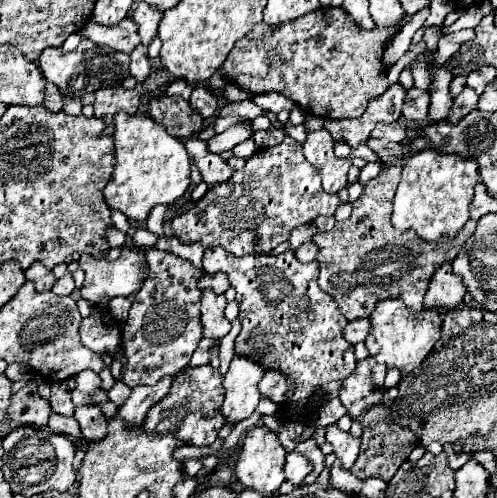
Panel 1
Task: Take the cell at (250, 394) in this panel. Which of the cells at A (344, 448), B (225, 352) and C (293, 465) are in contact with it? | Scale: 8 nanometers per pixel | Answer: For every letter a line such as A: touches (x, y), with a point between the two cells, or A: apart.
A: apart
B: touches (228, 365)
C: apart

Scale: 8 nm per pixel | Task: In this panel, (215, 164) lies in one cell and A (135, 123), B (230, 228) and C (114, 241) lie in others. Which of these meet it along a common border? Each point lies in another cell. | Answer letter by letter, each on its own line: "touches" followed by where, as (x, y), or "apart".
A: touches (187, 152)
B: touches (224, 181)
C: apart

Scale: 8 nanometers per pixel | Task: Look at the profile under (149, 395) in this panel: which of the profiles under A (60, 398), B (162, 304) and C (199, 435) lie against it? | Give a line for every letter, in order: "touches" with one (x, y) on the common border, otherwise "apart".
A: apart
B: touches (156, 381)
C: touches (160, 399)

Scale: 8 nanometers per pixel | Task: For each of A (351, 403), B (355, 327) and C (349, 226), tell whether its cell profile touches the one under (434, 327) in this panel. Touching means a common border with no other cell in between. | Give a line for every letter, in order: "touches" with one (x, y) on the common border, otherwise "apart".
A: touches (378, 362)
B: touches (369, 329)
C: touches (401, 301)

